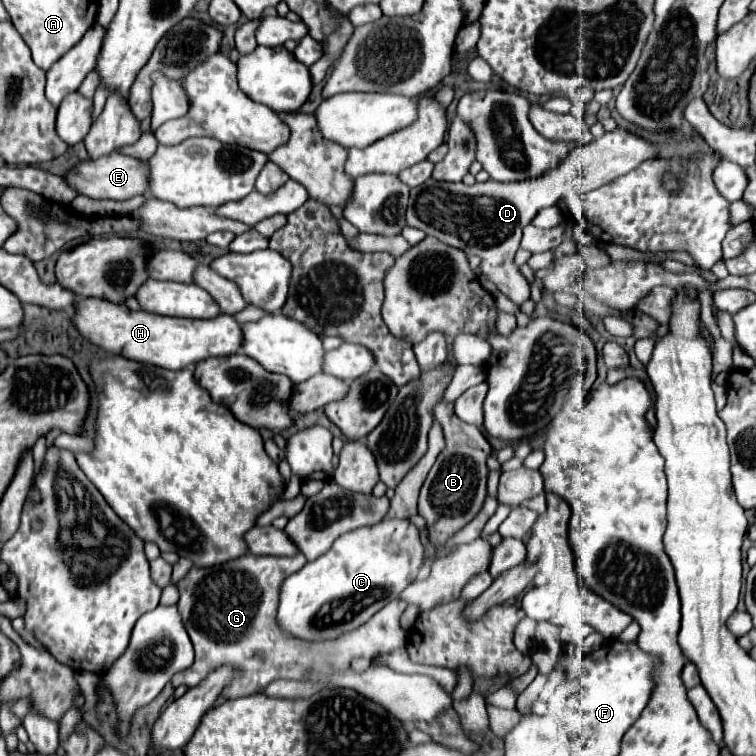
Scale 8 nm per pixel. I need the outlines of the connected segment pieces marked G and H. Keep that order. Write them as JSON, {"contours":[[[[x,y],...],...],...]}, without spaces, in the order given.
{"contours":[[[[245,554],[243,558],[221,566],[191,568],[175,586],[179,590],[179,614],[195,646],[195,662],[191,668],[171,678],[173,688],[197,686],[211,670],[229,662],[241,668],[241,676],[225,690],[225,698],[241,698],[261,692],[279,678],[303,680],[305,670],[321,670],[321,674],[329,674],[329,670],[347,670],[353,658],[373,658],[375,654],[387,654],[407,644],[407,634],[399,624],[399,616],[407,608],[407,602],[401,600],[389,602],[357,630],[351,630],[333,642],[305,642],[285,634],[281,626],[277,626],[281,584],[287,576],[303,568],[305,562],[303,554],[293,558],[257,558]]],[[[83,298],[81,306],[77,306],[77,314],[73,314],[73,326],[91,344],[103,348],[109,354],[125,356],[129,360],[153,364],[153,366],[167,368],[167,370],[183,370],[183,368],[189,368],[191,364],[197,364],[205,358],[235,354],[241,348],[241,326],[229,314],[219,314],[213,320],[185,320],[185,318],[159,316],[159,314],[151,314],[151,312],[145,312],[145,310],[133,312],[125,304],[117,306],[113,302],[103,302],[101,298]]]]}

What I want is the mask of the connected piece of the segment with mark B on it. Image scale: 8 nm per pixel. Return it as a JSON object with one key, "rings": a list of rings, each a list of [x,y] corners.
{"rings":[[[441,400],[435,406],[435,420],[443,428],[445,448],[437,456],[419,492],[419,514],[429,524],[431,542],[441,548],[449,536],[469,524],[481,510],[487,496],[487,458],[493,454],[491,444],[477,426],[461,422],[453,414],[453,402]]]}

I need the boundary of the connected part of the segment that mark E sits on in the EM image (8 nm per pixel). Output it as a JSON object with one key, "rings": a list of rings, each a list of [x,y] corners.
{"rings":[[[107,154],[107,158],[99,160],[83,160],[73,166],[65,176],[65,182],[83,196],[89,198],[107,198],[107,200],[129,200],[137,194],[147,192],[147,164],[143,160],[123,156],[123,154]]]}

